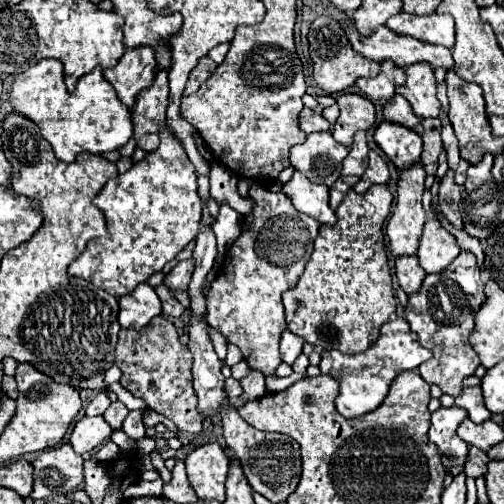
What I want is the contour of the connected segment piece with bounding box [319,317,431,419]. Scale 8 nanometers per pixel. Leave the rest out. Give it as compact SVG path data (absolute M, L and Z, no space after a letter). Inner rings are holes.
M399 317L399 319L387 321L381 327L379 339L365 353L345 355L341 351L323 351L319 369L321 369L321 373L339 381L339 395L335 399L335 407L343 417L351 419L351 417L359 417L359 415L365 415L365 413L377 409L383 403L383 399L387 397L391 381L401 371L417 369L427 359L431 359L431 351L419 345L415 335L411 333L409 323Z

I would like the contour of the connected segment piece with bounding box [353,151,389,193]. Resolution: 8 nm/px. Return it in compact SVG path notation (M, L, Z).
M371 151L369 153L369 165L365 169L365 173L361 175L361 179L357 181L357 185L353 187L357 193L365 193L371 185L375 183L387 183L389 181L389 169L387 169L387 163L375 153Z

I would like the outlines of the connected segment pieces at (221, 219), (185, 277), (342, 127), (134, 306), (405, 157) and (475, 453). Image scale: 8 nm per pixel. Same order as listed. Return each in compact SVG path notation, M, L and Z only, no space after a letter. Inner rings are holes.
M221 205L219 215L213 223L213 231L217 237L217 261L219 261L219 257L223 257L229 251L229 245L233 245L233 241L241 233L239 213L233 211L229 205Z
M187 259L187 261L179 261L173 271L165 277L165 285L171 289L187 289L191 275L195 269L195 259Z
M357 93L339 95L337 105L341 115L333 125L333 139L341 145L351 145L355 131L367 131L375 123L375 107L369 99Z
M139 283L133 293L123 295L119 307L119 323L125 329L143 329L153 317L161 315L161 301L147 283Z
M383 121L375 131L375 143L399 169L417 163L421 157L421 137L399 123Z
M471 447L469 449L471 453L469 453L469 461L467 461L467 465L465 465L465 475L469 477L479 477L479 475L485 475L485 471L487 471L487 461L489 461L489 457L487 457L487 453L485 451L481 451L481 449L477 449L477 447Z

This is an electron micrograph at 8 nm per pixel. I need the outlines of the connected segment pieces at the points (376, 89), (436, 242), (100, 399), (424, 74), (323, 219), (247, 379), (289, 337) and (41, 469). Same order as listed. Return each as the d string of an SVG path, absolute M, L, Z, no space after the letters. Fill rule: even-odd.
M387 69L381 71L377 79L369 79L369 81L361 79L361 81L357 81L357 87L359 87L368 98L378 102L389 101L389 99L395 95L393 75L387 73ZM365 83L367 83L367 87L365 87Z
M427 219L417 251L421 267L427 273L441 273L457 255L459 247L455 237L439 223L439 219Z
M101 391L101 393L87 405L85 413L87 413L87 415L103 415L109 405L111 405L111 399Z
M415 63L407 73L407 83L403 87L397 87L397 93L403 95L417 117L427 119L427 117L439 117L439 99L435 91L435 77L433 77L433 67L429 63Z
M295 171L293 179L283 185L283 193L293 201L295 209L311 215L319 223L333 225L337 221L335 211L329 207L329 187L323 183L311 183L303 173Z
M249 371L241 379L241 385L243 385L243 391L245 391L247 399L257 399L257 397L263 397L267 393L267 389L265 389L265 375L259 373L259 371Z
M285 329L283 335L281 335L281 349L279 349L283 363L291 365L291 363L301 355L303 343L305 343L305 341L303 341L301 337L297 337L297 335L293 335L289 329Z
M69 443L41 453L33 461L33 491L31 499L49 495L67 495L83 483L83 457Z

